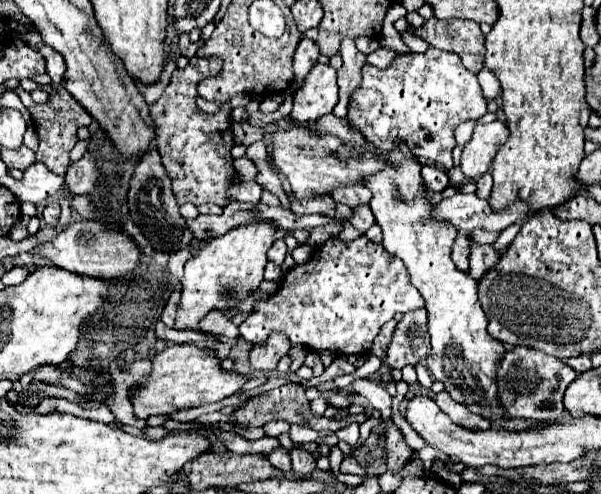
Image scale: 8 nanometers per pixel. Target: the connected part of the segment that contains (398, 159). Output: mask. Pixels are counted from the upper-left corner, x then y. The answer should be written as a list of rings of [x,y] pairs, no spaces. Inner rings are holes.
[[[325,114],[321,122],[303,122],[299,124],[309,128],[315,134],[333,134],[341,138],[339,158],[361,156],[371,150],[375,156],[387,160],[387,166],[377,174],[363,178],[365,186],[373,192],[369,202],[377,224],[383,230],[383,246],[389,254],[399,256],[411,276],[413,286],[425,298],[425,308],[429,312],[429,336],[431,336],[431,354],[427,358],[427,370],[431,376],[445,384],[445,390],[453,400],[467,404],[471,412],[495,422],[495,428],[507,430],[525,430],[541,426],[543,422],[531,420],[501,420],[501,408],[497,402],[497,382],[495,366],[501,360],[505,346],[487,334],[487,318],[477,300],[477,282],[455,268],[451,260],[451,246],[457,238],[457,230],[447,222],[437,222],[433,218],[435,204],[431,202],[431,192],[425,190],[421,178],[421,164],[409,154],[409,146],[401,140],[395,150],[379,150],[377,146],[365,142],[361,134],[351,126],[349,118],[337,118],[335,114]],[[501,422],[501,424],[499,424]]]

